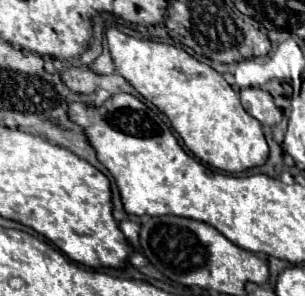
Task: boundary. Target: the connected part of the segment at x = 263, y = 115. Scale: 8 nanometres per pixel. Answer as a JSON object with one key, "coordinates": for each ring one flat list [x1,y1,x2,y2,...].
{"coordinates":[[244,88,240,90,244,110,254,116,264,126,274,126,282,120,282,110,274,104,272,96,260,88]]}

